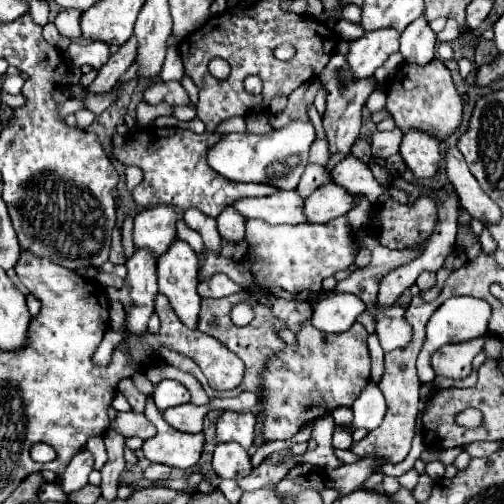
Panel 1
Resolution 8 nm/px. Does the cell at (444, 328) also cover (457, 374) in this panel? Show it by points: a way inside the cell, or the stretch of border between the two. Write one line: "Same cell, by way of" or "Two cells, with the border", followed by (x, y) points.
Two cells, with the border (435, 376), (434, 369), (432, 368), (431, 359), (436, 350), (445, 347), (446, 344), (468, 342), (468, 340), (475, 340), (476, 338), (485, 337)

